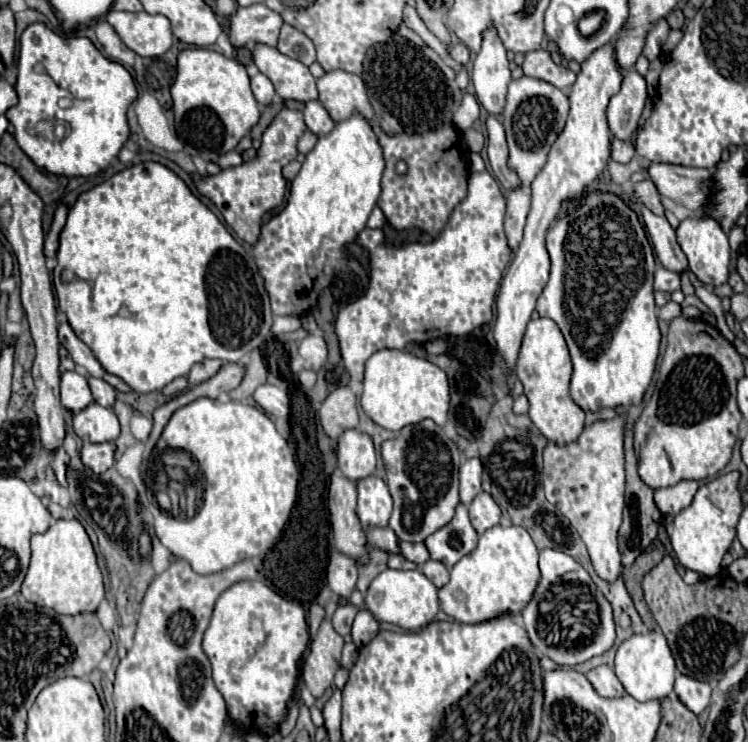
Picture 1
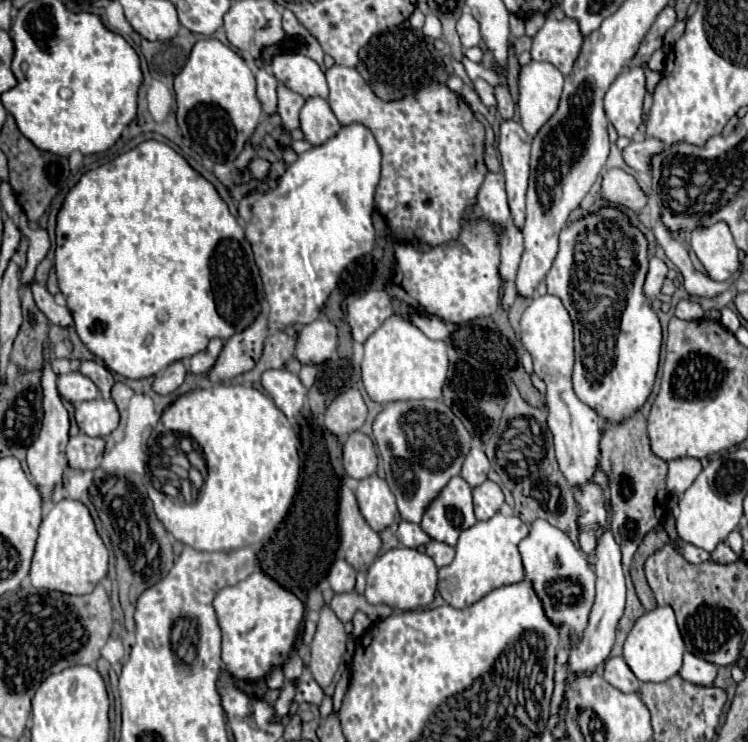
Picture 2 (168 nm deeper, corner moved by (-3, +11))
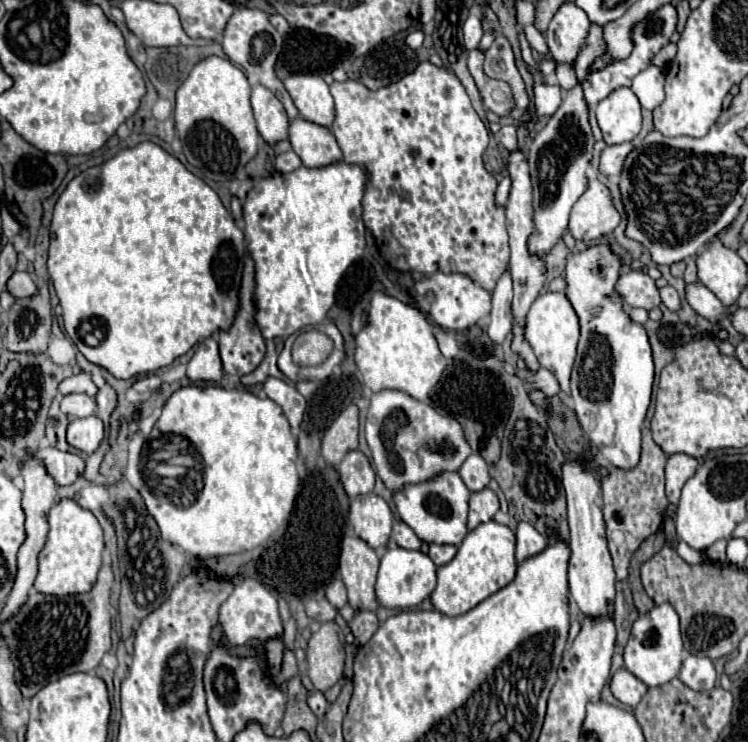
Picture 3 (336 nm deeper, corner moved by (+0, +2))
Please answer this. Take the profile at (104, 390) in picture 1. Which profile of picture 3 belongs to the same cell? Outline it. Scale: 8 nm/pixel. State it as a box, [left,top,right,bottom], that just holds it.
[59,373,99,397]

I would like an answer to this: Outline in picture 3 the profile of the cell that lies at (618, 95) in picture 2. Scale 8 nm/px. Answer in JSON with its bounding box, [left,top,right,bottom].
[597,87,641,145]

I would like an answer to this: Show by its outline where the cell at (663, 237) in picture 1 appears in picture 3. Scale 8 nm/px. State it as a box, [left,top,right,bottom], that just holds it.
[685,281,725,323]

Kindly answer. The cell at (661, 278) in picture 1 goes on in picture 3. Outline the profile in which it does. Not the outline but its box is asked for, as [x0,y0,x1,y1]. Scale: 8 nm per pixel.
[617,269,661,311]

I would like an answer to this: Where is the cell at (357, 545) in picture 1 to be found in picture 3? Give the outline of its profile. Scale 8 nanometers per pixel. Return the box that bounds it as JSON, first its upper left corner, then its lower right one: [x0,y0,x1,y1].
[339,537,379,611]

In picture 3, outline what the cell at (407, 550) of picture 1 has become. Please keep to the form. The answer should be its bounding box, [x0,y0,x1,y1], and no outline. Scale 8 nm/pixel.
[391,521,421,551]

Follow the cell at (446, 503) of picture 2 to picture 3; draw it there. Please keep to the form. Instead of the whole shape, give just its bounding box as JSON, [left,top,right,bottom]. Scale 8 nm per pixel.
[395,473,469,545]

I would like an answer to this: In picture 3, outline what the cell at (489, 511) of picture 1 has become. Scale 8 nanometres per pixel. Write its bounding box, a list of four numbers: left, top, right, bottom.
[467,487,499,529]

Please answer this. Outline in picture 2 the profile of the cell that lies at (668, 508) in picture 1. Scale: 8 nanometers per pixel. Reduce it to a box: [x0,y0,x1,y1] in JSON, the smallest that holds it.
[666,458,702,496]

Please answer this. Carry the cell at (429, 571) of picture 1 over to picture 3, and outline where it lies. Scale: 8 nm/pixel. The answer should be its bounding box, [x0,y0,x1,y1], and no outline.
[429,545,457,567]

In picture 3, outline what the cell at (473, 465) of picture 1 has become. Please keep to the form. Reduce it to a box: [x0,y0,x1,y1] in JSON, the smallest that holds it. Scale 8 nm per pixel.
[459,453,491,493]

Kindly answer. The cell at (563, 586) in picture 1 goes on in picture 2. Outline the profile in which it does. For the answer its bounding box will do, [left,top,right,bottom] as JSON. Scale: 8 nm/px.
[518,520,594,644]

